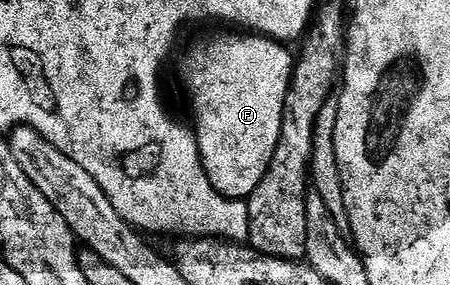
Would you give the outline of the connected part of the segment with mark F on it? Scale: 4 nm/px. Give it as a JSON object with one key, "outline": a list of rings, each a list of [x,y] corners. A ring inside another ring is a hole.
{"outline":[[[236,33],[240,35],[216,35],[207,43],[206,40],[200,39],[197,43],[192,43],[188,47],[188,52],[184,55],[184,83],[188,86],[188,95],[192,98],[192,115],[196,118],[194,130],[200,156],[204,162],[206,173],[210,177],[210,185],[218,194],[226,196],[228,199],[247,200],[249,195],[258,189],[262,177],[266,177],[266,169],[274,157],[274,149],[278,149],[278,137],[282,133],[282,109],[286,101],[288,86],[292,80],[292,68],[294,66],[293,52],[288,52],[283,42],[275,39],[269,39],[267,35],[258,35],[255,33]]]}

